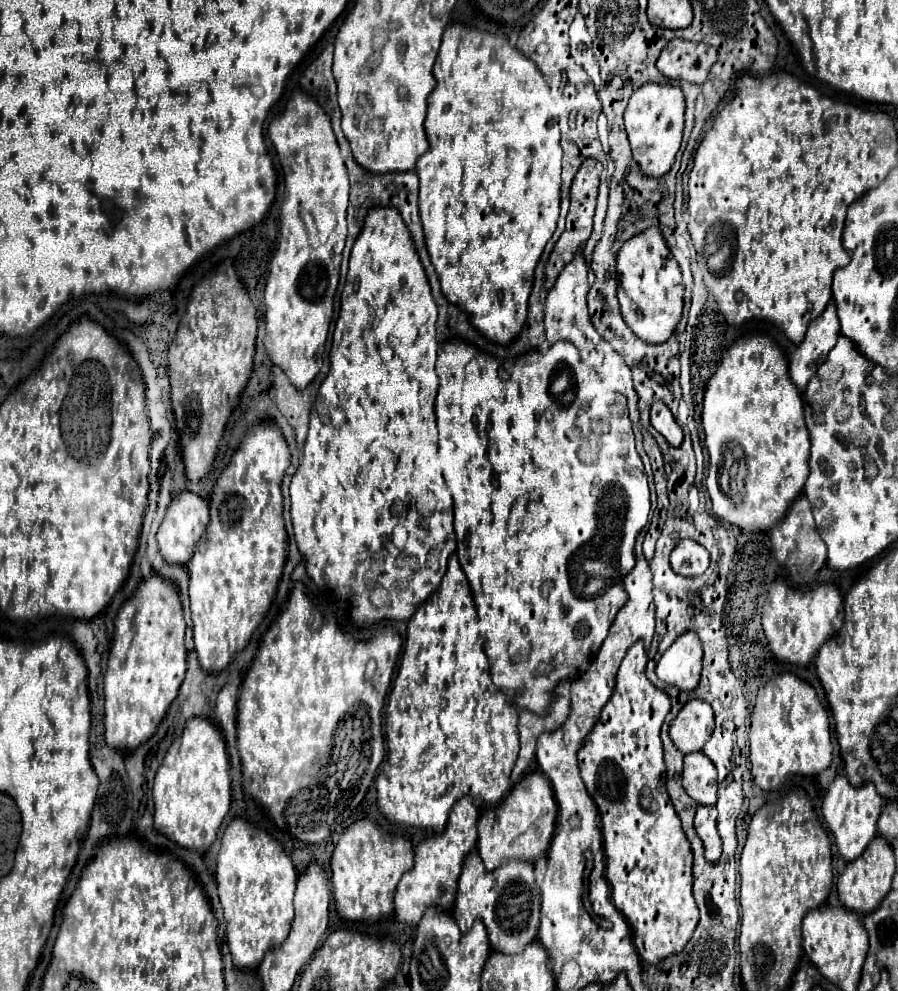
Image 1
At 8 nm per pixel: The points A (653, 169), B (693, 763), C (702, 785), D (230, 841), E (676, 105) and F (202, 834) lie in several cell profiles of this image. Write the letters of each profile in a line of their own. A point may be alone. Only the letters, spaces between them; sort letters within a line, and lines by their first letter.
A E
B C
D
F

